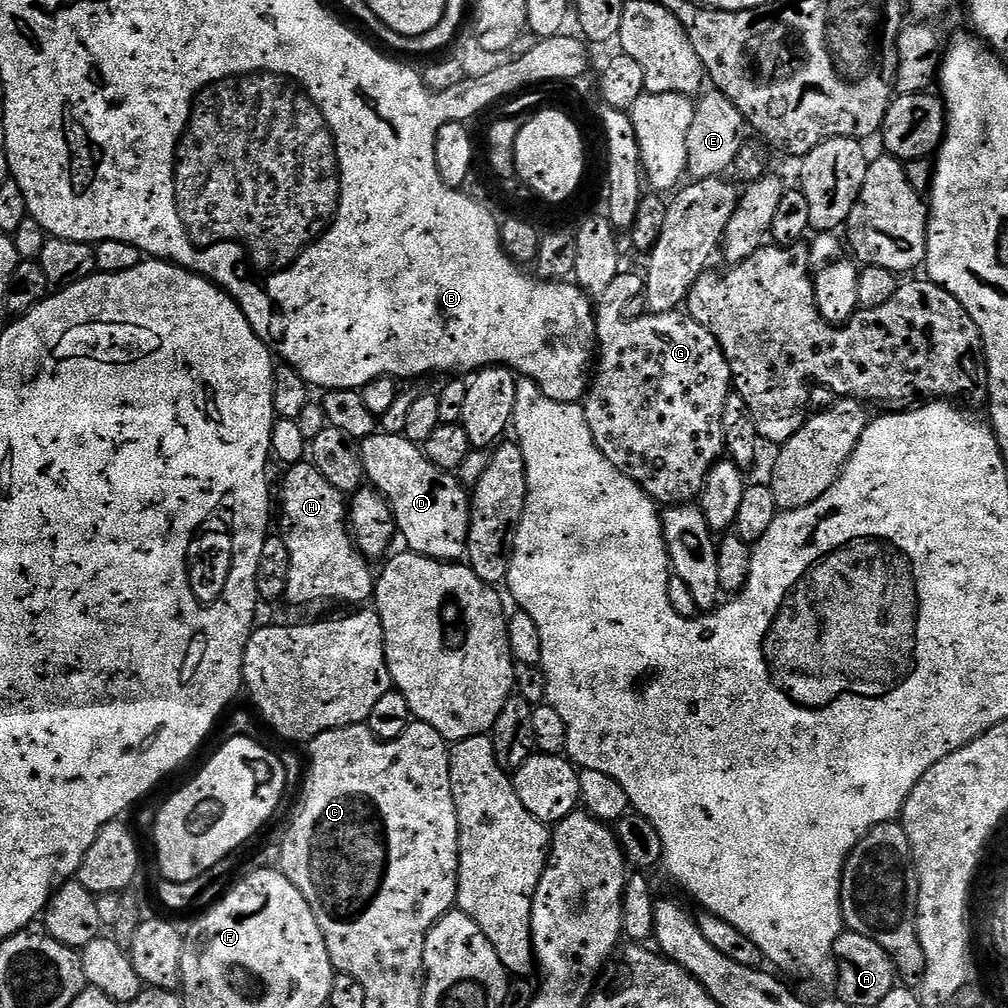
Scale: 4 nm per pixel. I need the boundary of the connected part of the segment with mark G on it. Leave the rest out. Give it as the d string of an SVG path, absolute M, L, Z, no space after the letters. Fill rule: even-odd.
M622 270L615 276L614 281L612 281L605 294L598 298L594 311L596 313L595 343L598 345L598 360L600 356L600 365L597 368L595 365L594 375L591 377L590 387L586 393L586 399L582 404L584 417L590 426L590 434L598 446L598 450L602 450L604 457L616 469L624 473L625 476L629 476L631 480L635 480L638 487L651 500L656 501L657 505L660 506L687 505L699 497L700 491L704 489L704 483L710 474L710 470L725 455L722 414L726 410L726 398L734 388L732 371L722 354L722 346L718 346L714 334L710 334L710 330L706 330L706 326L702 326L694 317L685 314L683 311L653 312L642 318L627 319L624 315L624 307L629 304L631 299L643 295L643 291L644 276L641 273L634 274L628 272L628 270Z

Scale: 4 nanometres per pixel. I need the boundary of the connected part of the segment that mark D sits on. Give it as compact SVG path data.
M377 430L374 435L359 441L359 446L367 483L387 499L395 516L399 539L402 538L408 543L405 544L407 551L417 552L420 556L429 556L435 560L463 561L468 551L472 502L469 489L460 481L459 475L434 466L434 462L424 453L423 447L407 440L403 434L392 436L388 432Z

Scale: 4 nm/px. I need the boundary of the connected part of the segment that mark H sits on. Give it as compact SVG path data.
M301 462L291 465L287 469L288 472L284 476L284 513L279 513L278 524L284 527L284 544L288 547L288 585L285 586L284 592L288 595L288 600L292 604L352 604L348 606L364 606L364 604L373 599L374 596L374 568L366 559L363 552L354 550L354 536L350 531L349 509L346 507L345 493L338 491L334 486L330 486L330 482L326 482L326 478L317 470L315 464L311 462Z

